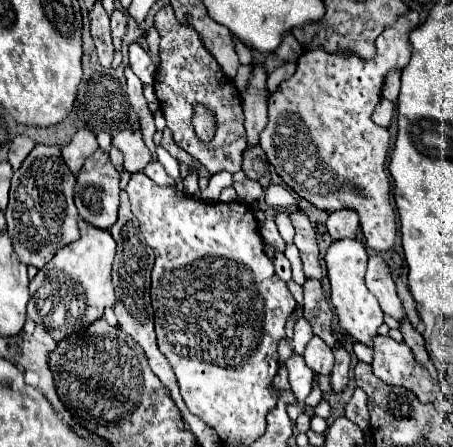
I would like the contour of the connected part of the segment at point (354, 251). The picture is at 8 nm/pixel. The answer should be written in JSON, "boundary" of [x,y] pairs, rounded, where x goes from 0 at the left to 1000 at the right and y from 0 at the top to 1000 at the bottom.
{"boundary":[[[744,537],[726,550],[717,568],[717,591],[722,591],[722,613],[731,631],[731,680],[744,698],[744,711],[788,765],[806,774],[823,774],[823,752],[832,747],[837,729],[845,725],[845,694],[832,676],[832,667],[810,649],[806,640],[806,604],[810,604],[810,559],[806,546],[792,537]]]}

